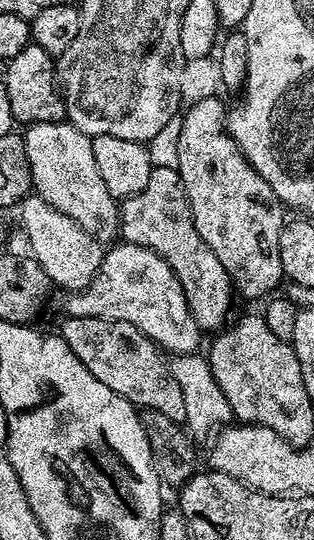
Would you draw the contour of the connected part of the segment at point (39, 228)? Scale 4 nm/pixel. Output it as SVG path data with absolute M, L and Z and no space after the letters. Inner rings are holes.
M30 194L21 200L18 205L19 212L24 236L28 239L27 251L38 262L38 266L46 270L53 285L68 292L80 292L90 286L100 269L106 251L105 245L86 234L86 230L82 230L82 226L74 222L74 218L66 218L62 210L54 210L54 206L50 206L50 202L46 202L41 196Z

